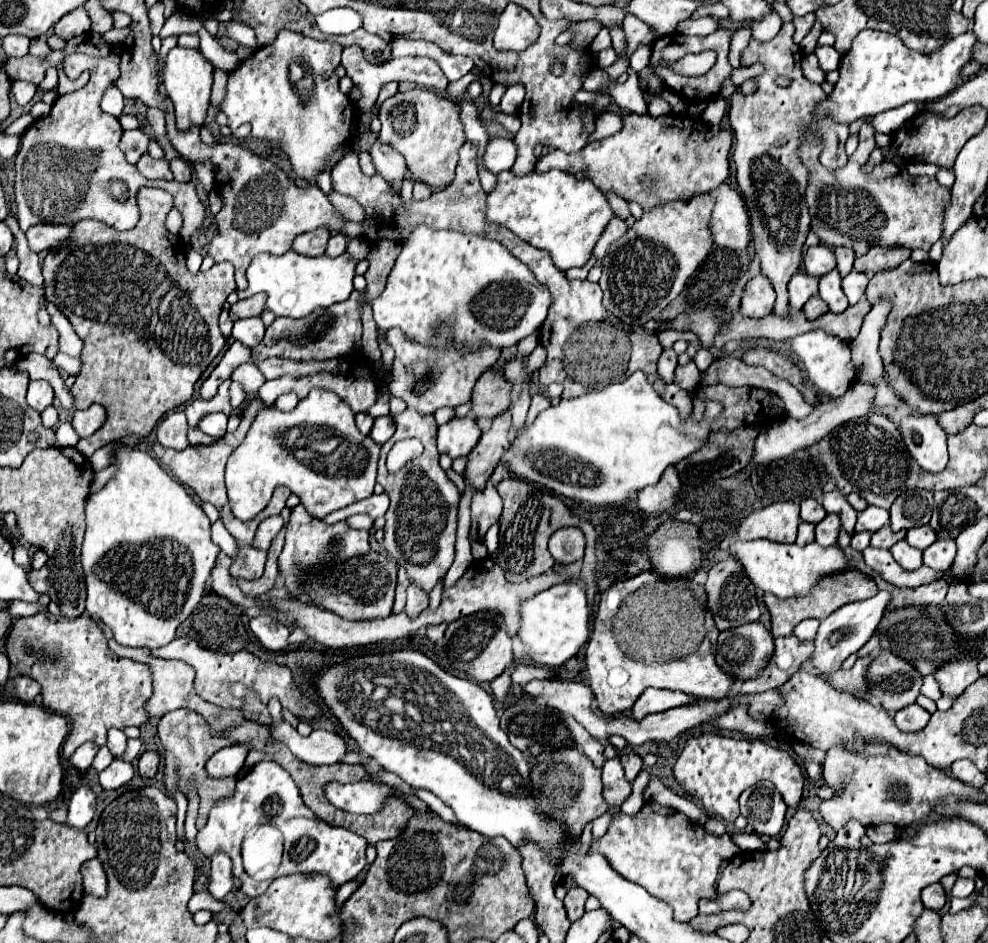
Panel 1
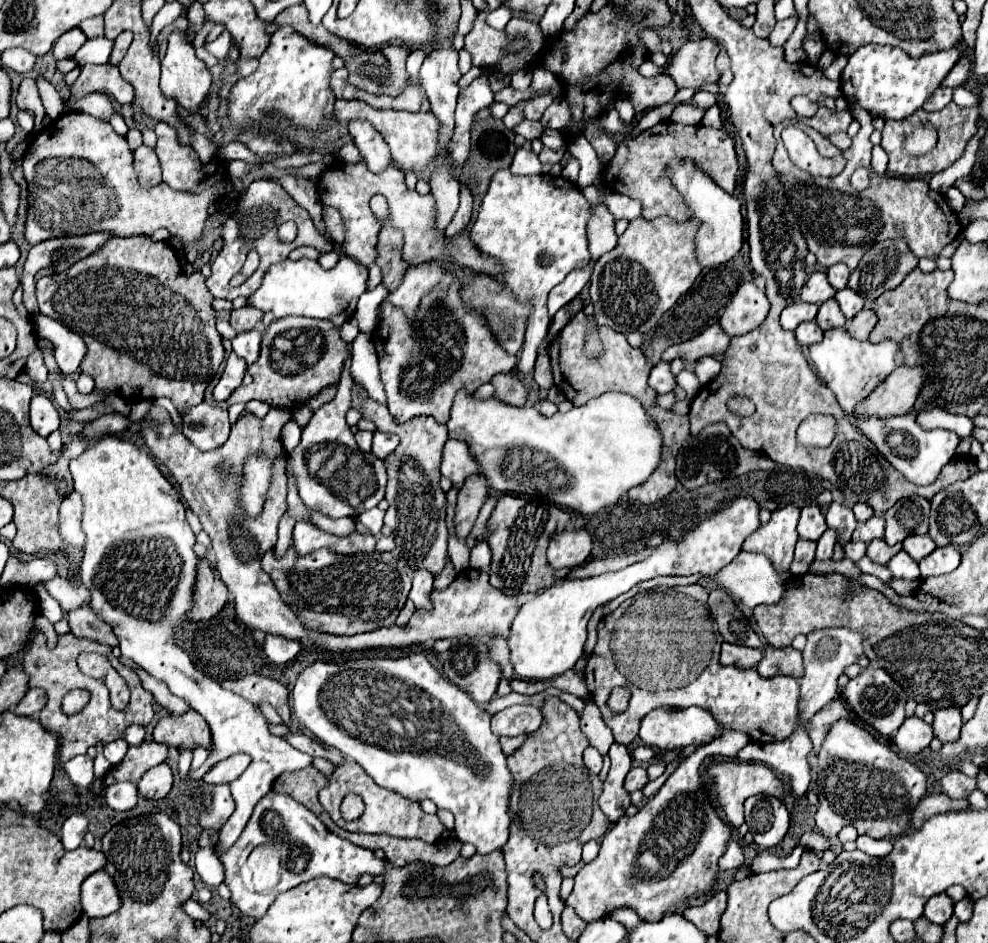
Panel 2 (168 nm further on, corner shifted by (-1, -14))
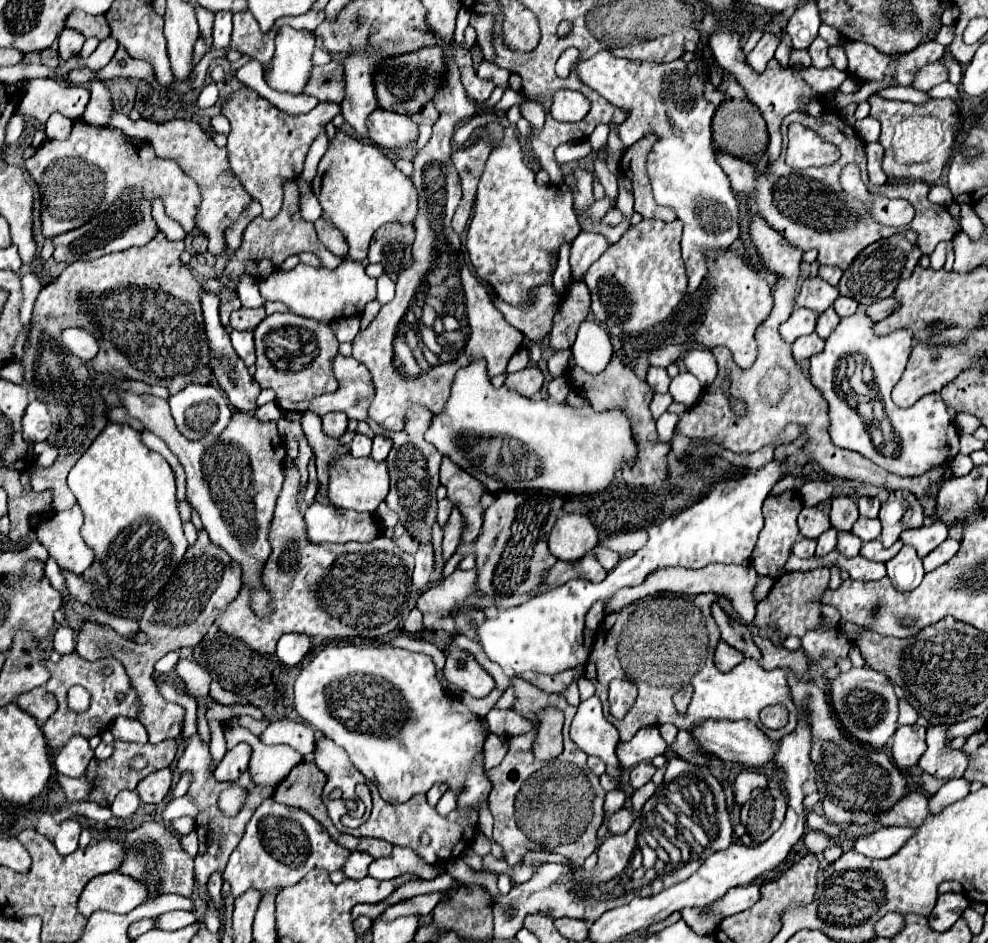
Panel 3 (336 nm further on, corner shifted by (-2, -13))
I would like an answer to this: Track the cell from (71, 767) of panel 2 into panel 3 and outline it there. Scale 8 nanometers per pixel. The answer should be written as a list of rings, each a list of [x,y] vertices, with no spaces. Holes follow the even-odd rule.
[[[75,737],[67,743],[67,747],[63,747],[63,751],[57,751],[53,755],[53,765],[61,775],[83,777],[91,759],[93,759],[93,751],[89,749],[87,739]]]

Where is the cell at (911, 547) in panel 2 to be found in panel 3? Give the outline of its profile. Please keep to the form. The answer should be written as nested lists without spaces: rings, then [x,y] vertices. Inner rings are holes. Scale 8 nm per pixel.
[[[925,523],[919,529],[907,529],[901,535],[901,541],[905,545],[915,547],[917,555],[923,559],[927,553],[931,553],[935,547],[939,547],[947,539],[947,527],[945,523]]]

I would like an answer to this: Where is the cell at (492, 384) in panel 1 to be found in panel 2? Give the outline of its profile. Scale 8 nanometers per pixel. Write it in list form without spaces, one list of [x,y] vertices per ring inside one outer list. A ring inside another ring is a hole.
[[[508,372],[508,374],[498,374],[492,378],[492,384],[496,386],[494,396],[502,402],[508,402],[512,406],[524,406],[528,400],[530,386],[522,380],[518,372]]]

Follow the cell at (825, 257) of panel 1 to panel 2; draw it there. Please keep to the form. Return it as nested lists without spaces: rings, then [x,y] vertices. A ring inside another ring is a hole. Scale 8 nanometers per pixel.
[[[812,272],[810,278],[806,280],[802,292],[800,292],[800,300],[802,302],[810,302],[810,304],[824,304],[826,300],[834,298],[836,290],[828,284],[826,274],[824,272]]]

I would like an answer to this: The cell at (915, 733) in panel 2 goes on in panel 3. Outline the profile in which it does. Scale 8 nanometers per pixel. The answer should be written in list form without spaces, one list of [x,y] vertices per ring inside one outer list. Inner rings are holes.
[[[903,725],[893,735],[893,761],[899,769],[907,769],[919,761],[925,753],[925,727],[919,725]]]

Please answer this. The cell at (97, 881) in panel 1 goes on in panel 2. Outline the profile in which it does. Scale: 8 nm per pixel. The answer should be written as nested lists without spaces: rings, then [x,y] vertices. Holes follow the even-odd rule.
[[[98,870],[82,884],[82,910],[88,918],[102,918],[120,908],[120,896],[108,872]]]

